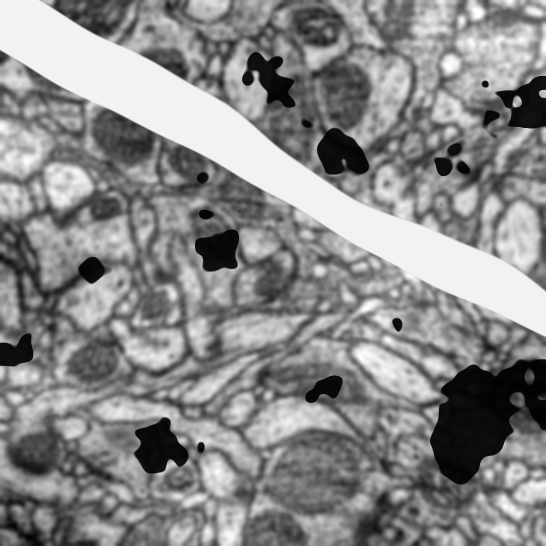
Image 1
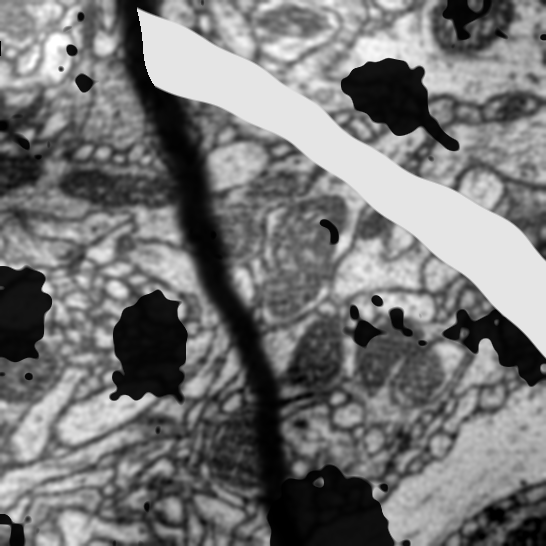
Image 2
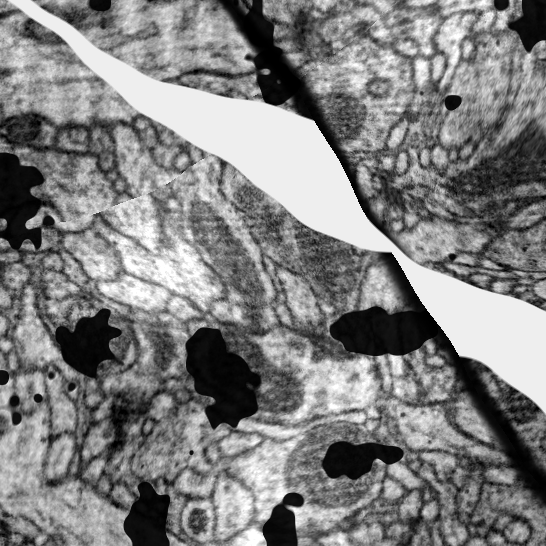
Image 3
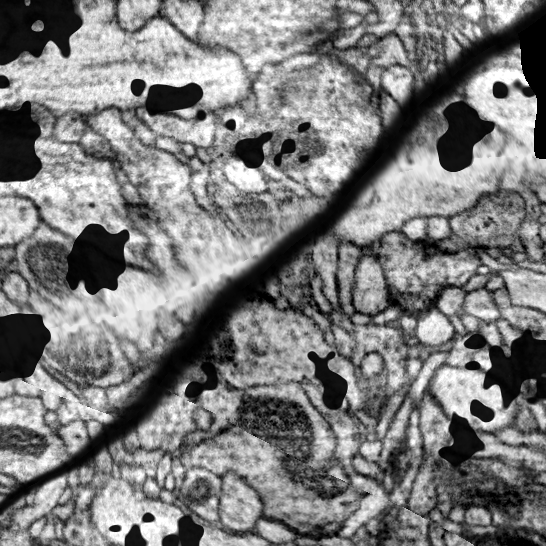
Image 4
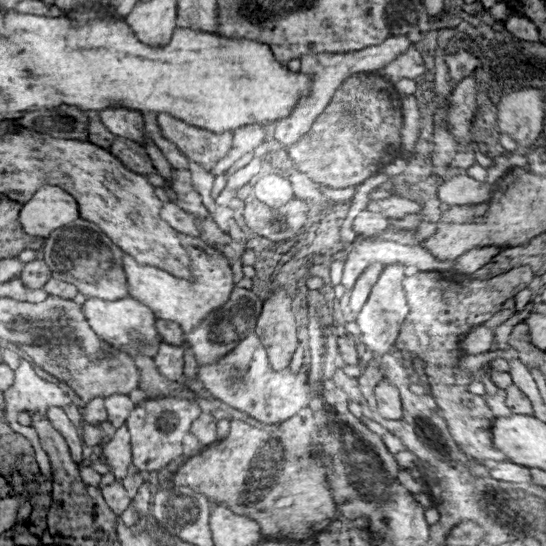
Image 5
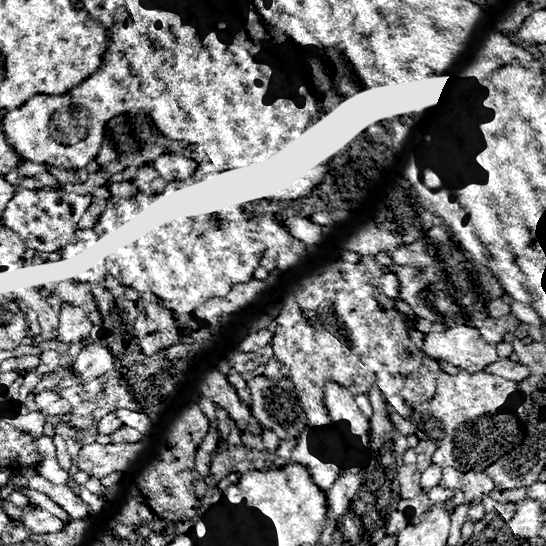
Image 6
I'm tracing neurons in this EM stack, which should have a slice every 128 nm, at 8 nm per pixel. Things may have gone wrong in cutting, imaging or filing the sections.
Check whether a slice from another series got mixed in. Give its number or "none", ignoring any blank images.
6

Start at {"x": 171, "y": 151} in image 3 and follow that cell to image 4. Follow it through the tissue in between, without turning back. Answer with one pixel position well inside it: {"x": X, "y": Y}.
{"x": 163, "y": 143}

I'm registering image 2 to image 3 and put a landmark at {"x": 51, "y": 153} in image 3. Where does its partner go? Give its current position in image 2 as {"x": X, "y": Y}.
{"x": 476, "y": 133}

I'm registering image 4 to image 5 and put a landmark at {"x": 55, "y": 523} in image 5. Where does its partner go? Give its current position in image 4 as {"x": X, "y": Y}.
{"x": 73, "y": 531}

